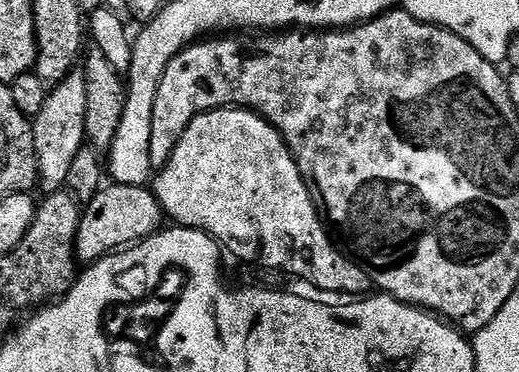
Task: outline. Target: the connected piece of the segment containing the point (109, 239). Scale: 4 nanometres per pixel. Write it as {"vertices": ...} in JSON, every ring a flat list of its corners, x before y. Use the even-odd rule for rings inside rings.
{"vertices":[[115,182,101,187,90,203,83,205,76,235,76,259,81,265,96,263,104,256,131,248,161,231,166,217,160,199,151,187,126,186]]}

